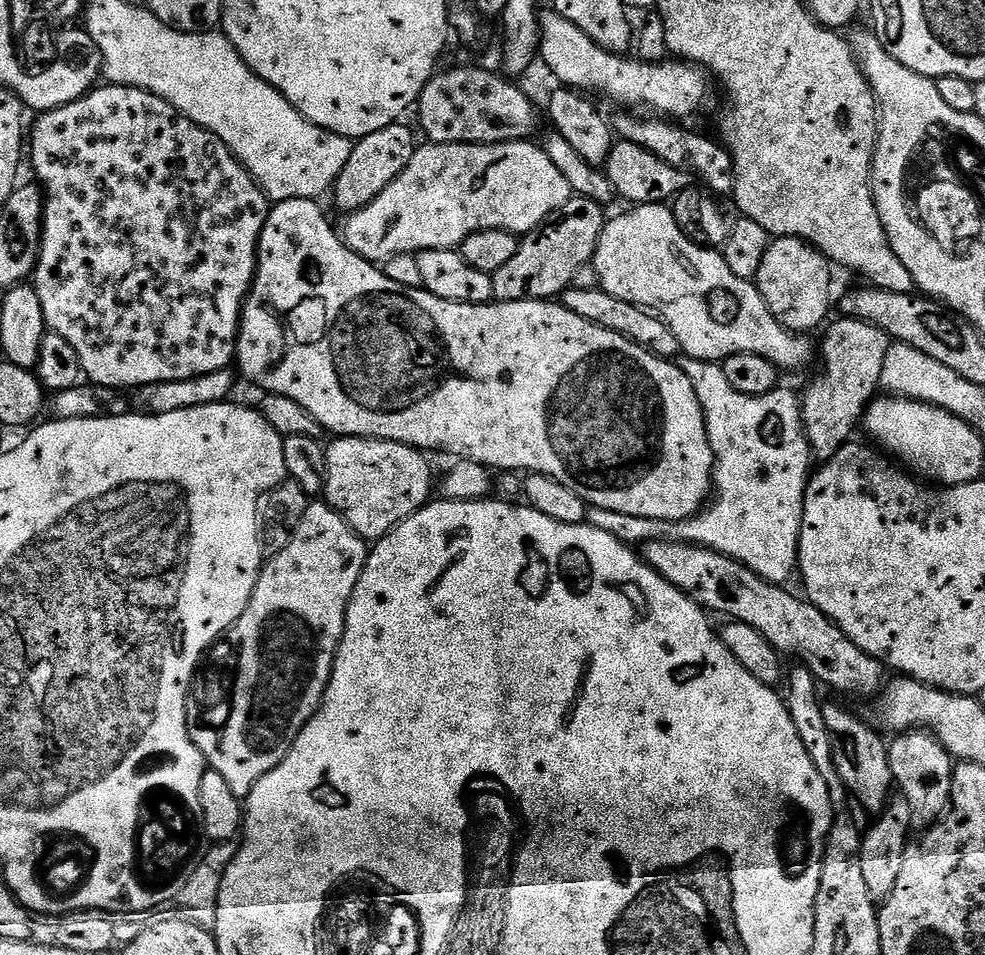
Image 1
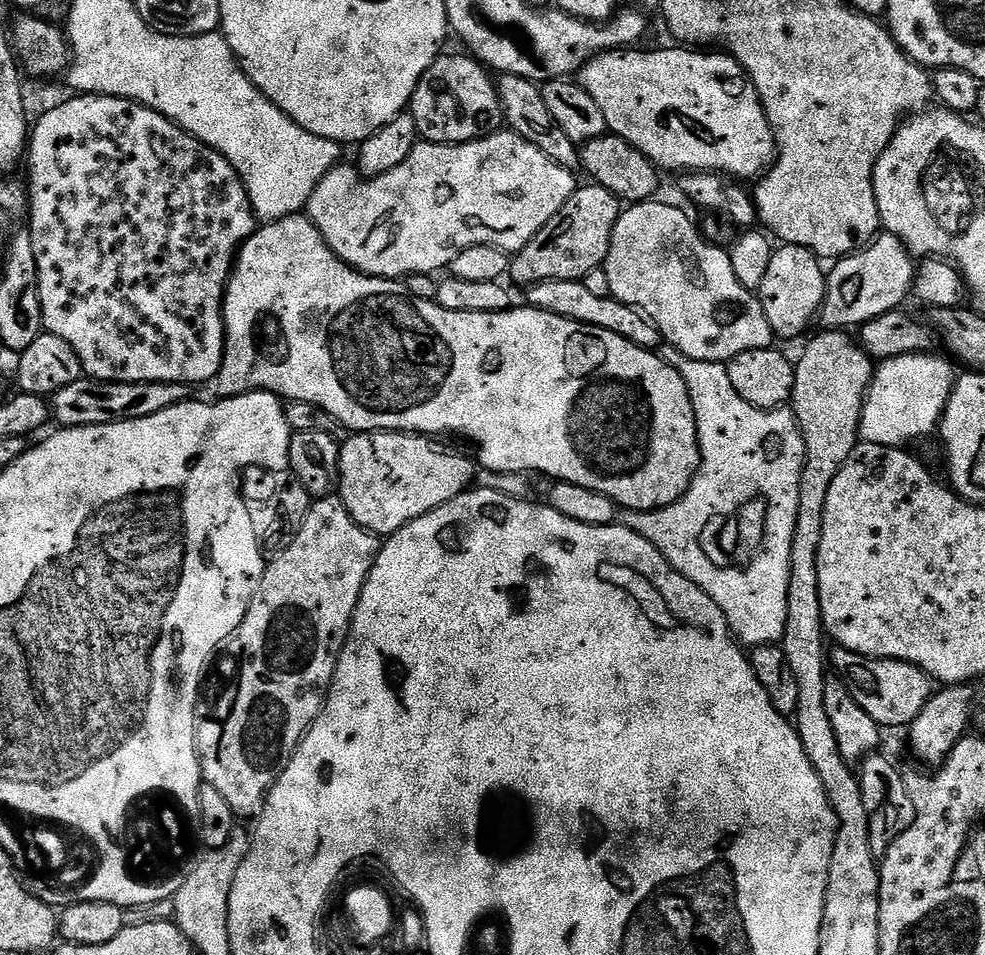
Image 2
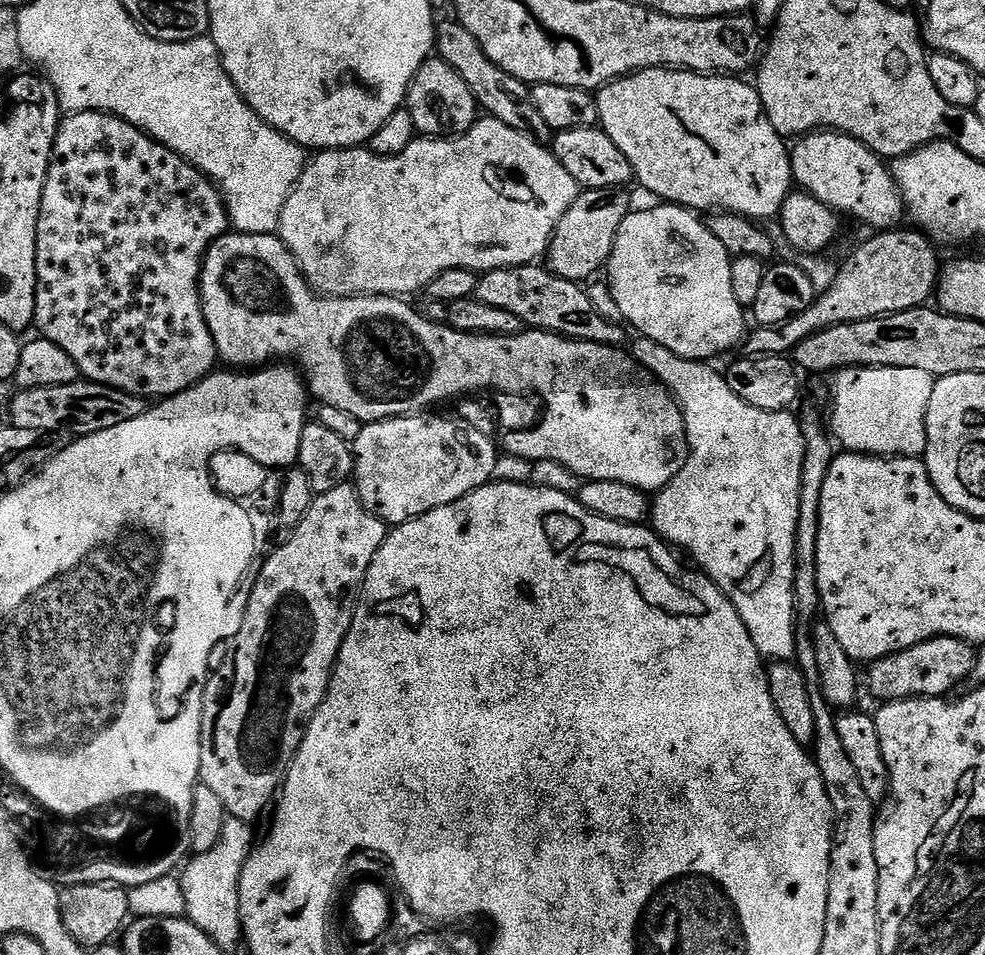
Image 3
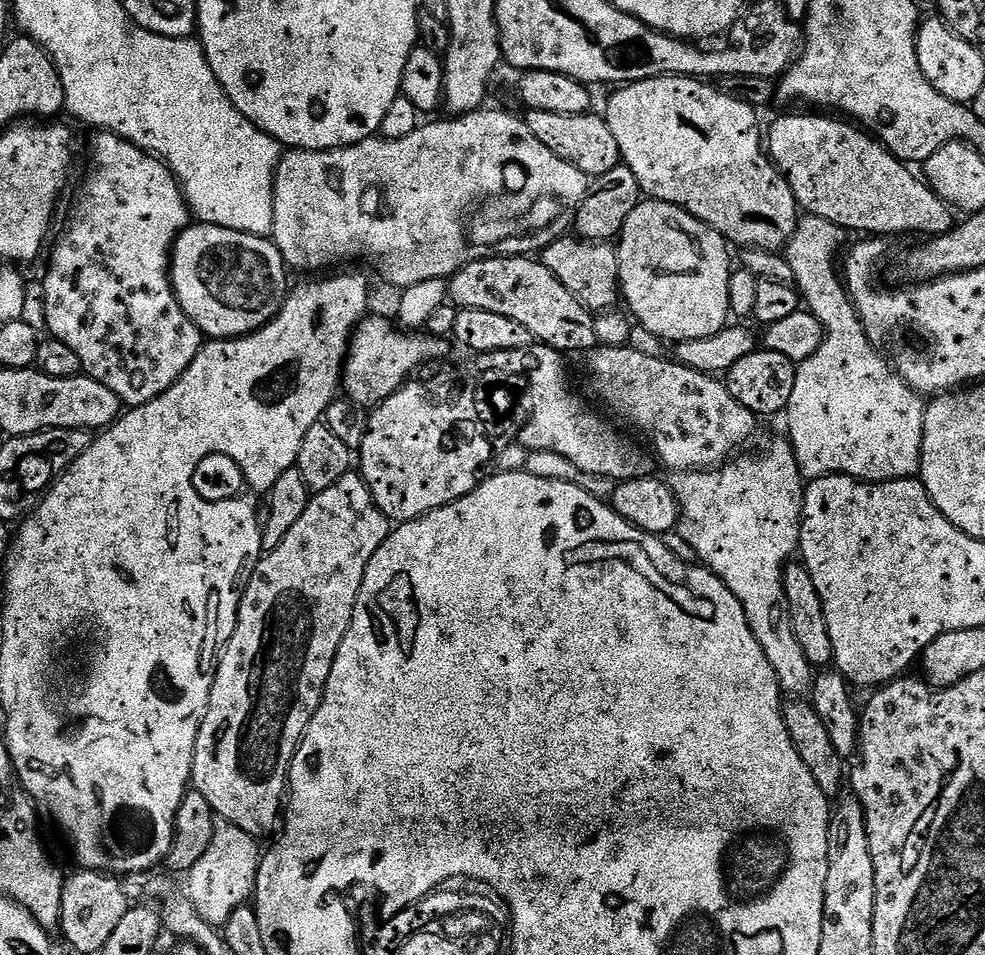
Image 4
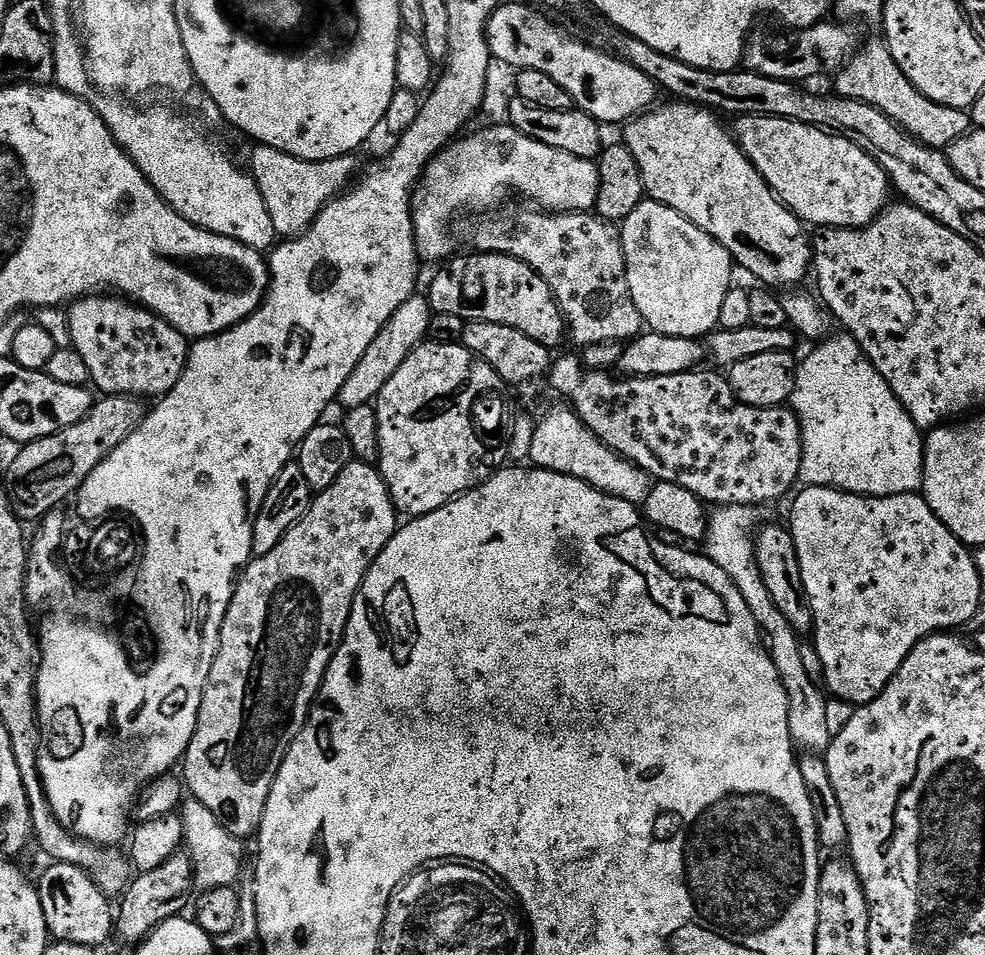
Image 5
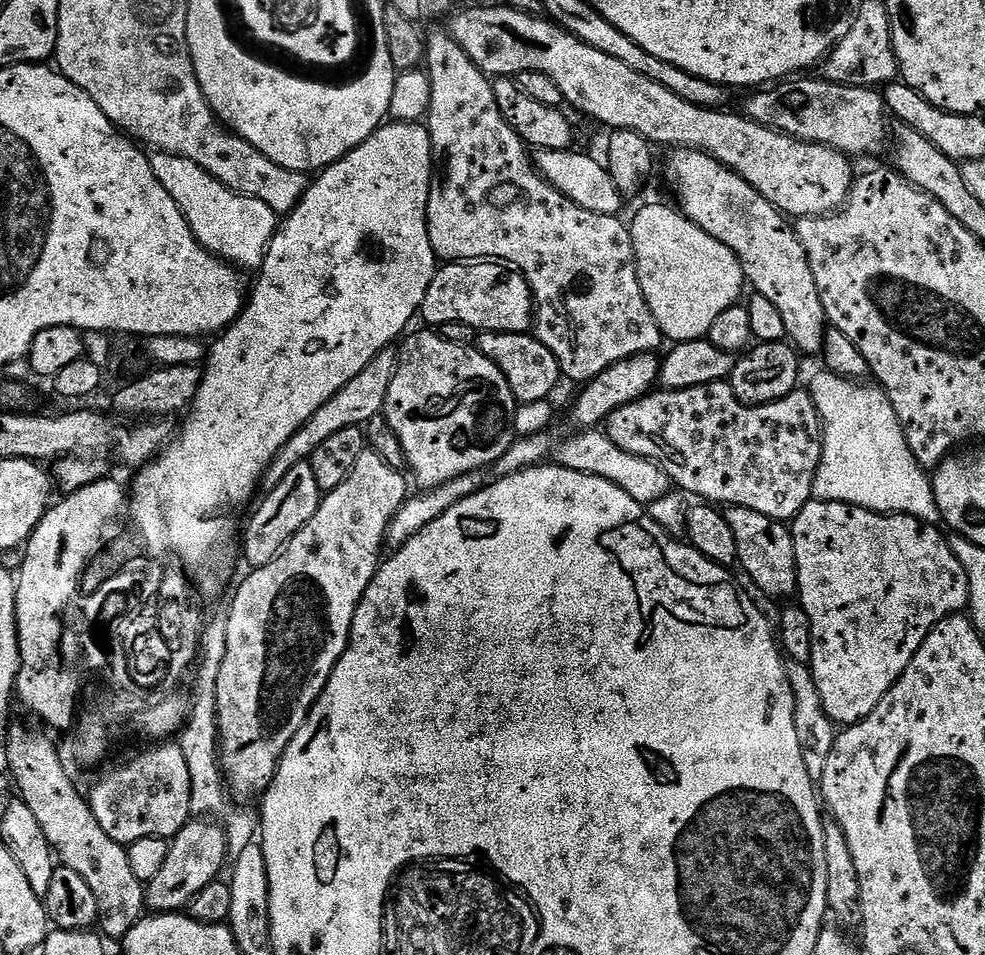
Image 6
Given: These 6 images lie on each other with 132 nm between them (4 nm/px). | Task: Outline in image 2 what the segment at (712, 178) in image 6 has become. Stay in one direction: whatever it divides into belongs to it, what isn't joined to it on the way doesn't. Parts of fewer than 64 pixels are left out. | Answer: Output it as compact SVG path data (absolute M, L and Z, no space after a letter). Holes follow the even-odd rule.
M672 46L676 48L660 48L657 52L636 52L640 50L617 50L615 52L603 52L601 56L595 56L588 61L578 73L578 82L594 98L598 110L602 110L602 118L606 118L608 132L614 136L621 136L630 146L634 146L647 160L651 160L657 169L675 174L686 172L710 172L722 176L731 176L740 182L755 181L764 175L773 164L776 163L776 139L772 133L772 127L768 121L767 114L760 101L760 95L752 79L748 77L744 67L737 62L733 56L725 54L720 50L693 50L688 46Z

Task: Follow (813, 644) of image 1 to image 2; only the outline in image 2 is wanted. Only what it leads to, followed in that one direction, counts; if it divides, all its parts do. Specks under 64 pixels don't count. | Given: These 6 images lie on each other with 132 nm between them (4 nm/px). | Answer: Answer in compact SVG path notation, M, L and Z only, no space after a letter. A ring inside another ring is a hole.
M839 646L833 647L830 652L830 668L835 675L840 676L846 682L850 694L854 694L854 702L874 718L874 722L879 724L881 729L900 728L909 726L918 718L919 712L926 706L934 693L934 681L916 664L911 664L905 660L875 660L873 656L863 656L857 652L851 652Z

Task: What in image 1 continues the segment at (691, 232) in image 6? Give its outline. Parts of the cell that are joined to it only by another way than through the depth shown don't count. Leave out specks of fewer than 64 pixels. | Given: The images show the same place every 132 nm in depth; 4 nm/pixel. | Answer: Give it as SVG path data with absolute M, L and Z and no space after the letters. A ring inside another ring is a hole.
M638 204L627 210L629 212L613 220L611 217L600 235L594 257L599 287L614 298L622 298L622 302L637 304L639 308L646 308L662 317L666 326L674 330L674 338L678 338L683 355L722 362L734 354L758 354L785 373L800 372L811 366L815 356L817 359L817 349L815 352L808 341L811 339L807 335L784 329L774 314L770 314L755 283L733 274L719 251L694 244L678 226L675 211L671 207L664 204Z

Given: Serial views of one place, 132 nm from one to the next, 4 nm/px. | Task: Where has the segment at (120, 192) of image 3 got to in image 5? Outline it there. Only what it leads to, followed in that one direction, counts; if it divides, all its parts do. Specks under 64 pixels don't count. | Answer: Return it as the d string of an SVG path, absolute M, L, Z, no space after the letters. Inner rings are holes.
M97 294L75 301L67 312L71 347L82 354L89 381L96 383L101 393L162 398L182 378L190 351L189 337L139 303L116 294Z

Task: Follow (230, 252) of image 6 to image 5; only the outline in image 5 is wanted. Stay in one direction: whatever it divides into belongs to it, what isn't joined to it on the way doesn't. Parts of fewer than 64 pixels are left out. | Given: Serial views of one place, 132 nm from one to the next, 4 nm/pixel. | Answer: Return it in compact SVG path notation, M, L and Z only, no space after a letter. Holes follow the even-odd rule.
M100 94L97 95L97 100L94 100L94 107L96 113L102 118L102 122L106 122L106 126L110 130L110 134L114 134L116 144L122 149L131 160L142 170L142 174L148 180L150 186L154 186L154 190L158 190L160 197L167 202L170 207L173 208L178 214L182 214L182 218L186 218L186 222L190 222L194 226L199 228L205 228L207 232L213 232L219 236L229 236L234 238L238 242L242 242L246 246L251 248L259 248L261 250L268 250L277 243L278 237L274 230L274 222L270 222L270 214L266 210L266 202L262 198L262 194L258 190L258 186L254 182L254 178L244 169L239 168L230 157L224 153L224 148L220 144L215 144L198 125L192 120L187 120L184 116L179 116L176 112L171 112L168 108L148 108L143 112L140 108L135 108L135 103L129 102L124 98L117 98L112 94Z

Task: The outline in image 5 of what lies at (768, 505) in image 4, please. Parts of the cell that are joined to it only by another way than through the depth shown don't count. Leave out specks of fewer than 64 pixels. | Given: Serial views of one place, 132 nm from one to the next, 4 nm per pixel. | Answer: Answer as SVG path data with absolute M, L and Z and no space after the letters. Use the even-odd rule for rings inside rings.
M728 506L717 512L720 513L717 516L715 513L708 525L706 545L708 544L709 550L707 551L710 553L710 559L722 570L726 570L729 578L736 583L750 614L754 614L758 622L768 652L782 678L782 686L786 686L788 725L793 745L801 749L804 747L804 750L812 754L827 753L834 735L834 724L832 728L831 722L828 721L829 697L825 689L814 678L810 678L810 673L802 662L801 637L792 629L790 622L786 622L786 614L782 614L782 610L774 606L770 598L770 590L766 590L762 582L762 574L756 565L756 549L752 541L754 529L757 527L757 509L752 506Z

